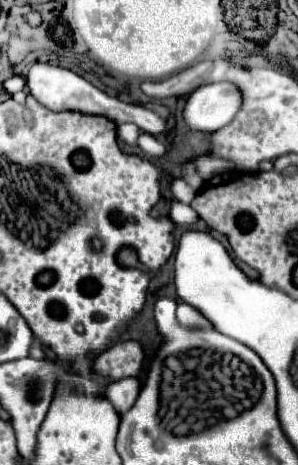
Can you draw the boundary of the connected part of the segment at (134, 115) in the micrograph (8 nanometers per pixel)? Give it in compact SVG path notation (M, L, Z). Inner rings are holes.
M34 63L26 75L26 85L30 89L30 95L36 101L40 101L44 107L48 107L50 111L80 111L86 115L102 115L102 117L108 117L110 121L114 121L116 125L134 123L150 135L160 135L166 131L166 121L162 117L158 117L156 113L152 113L150 109L146 109L142 105L130 105L116 97L110 97L104 91L96 89L86 79L82 79L80 75L76 75L74 71L64 69L64 67L54 67L50 63Z

